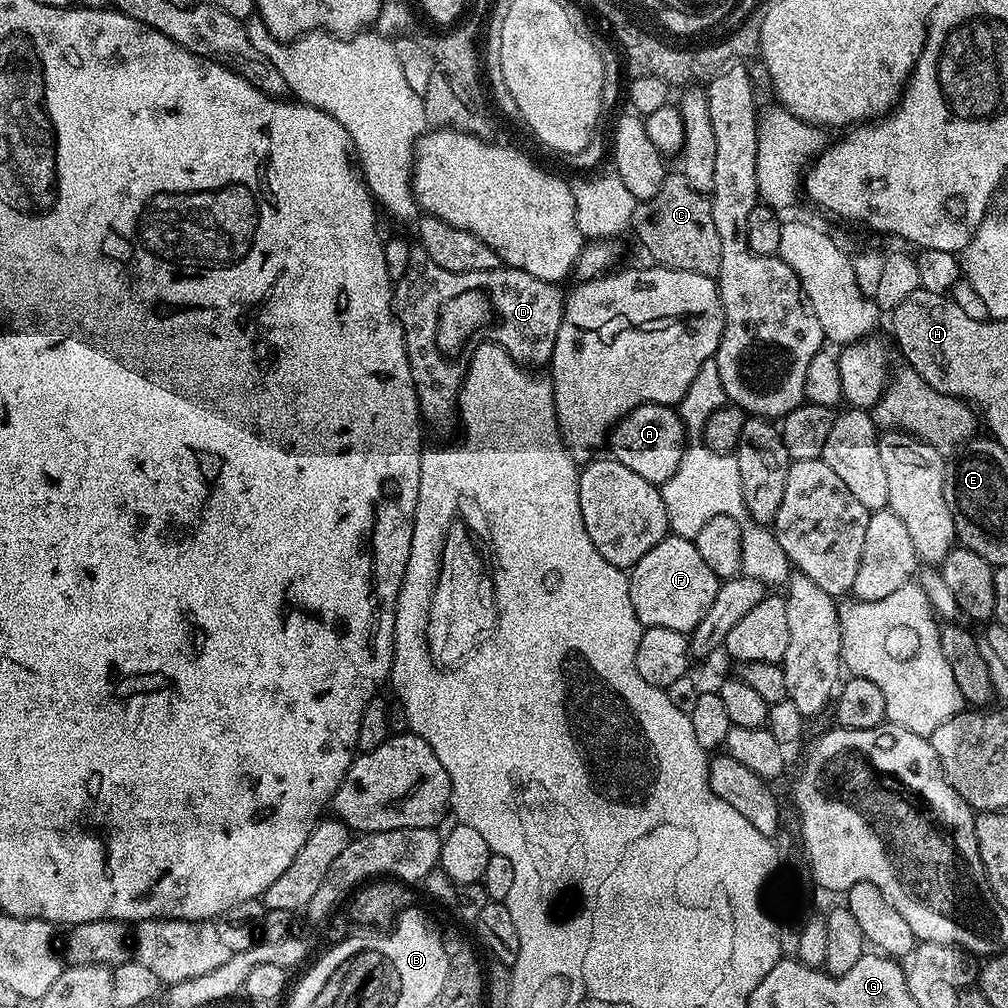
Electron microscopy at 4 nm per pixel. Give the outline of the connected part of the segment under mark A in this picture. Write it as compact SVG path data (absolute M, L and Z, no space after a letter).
M641 404L613 427L610 433L610 456L611 459L622 462L622 466L630 466L634 474L642 474L646 482L659 486L675 474L678 462L682 462L686 447L684 435L684 421L680 419L679 411L675 407L666 404Z

